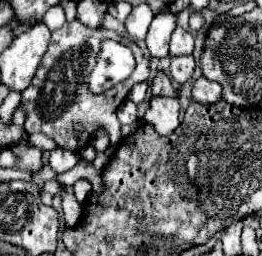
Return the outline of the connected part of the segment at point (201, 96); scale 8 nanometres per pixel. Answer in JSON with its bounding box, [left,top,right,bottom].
[192,77,222,105]

